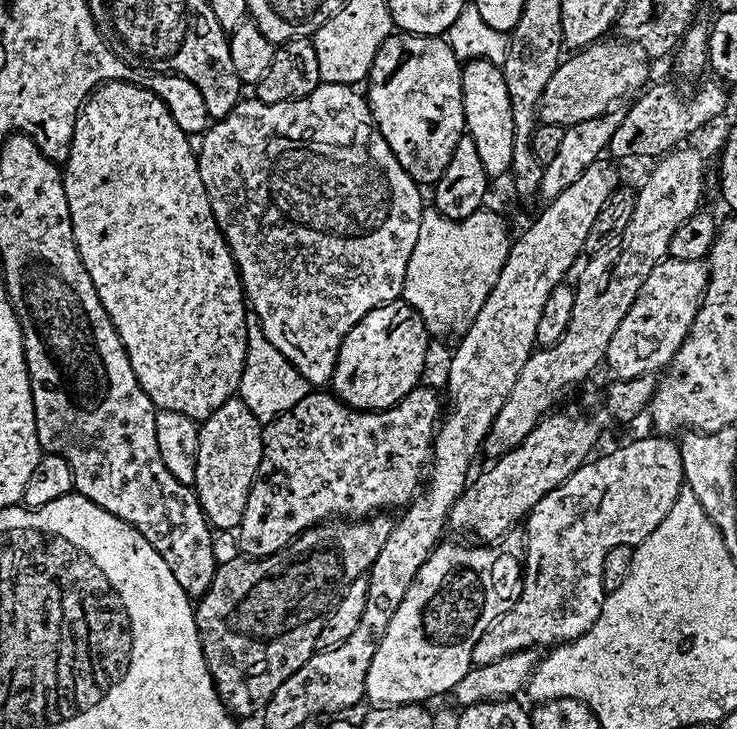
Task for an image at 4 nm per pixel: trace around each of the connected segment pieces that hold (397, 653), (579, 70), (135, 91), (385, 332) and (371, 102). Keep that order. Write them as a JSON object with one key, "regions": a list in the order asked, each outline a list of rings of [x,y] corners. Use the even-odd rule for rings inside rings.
{"regions":[[[[416,600],[402,602],[398,610],[386,628],[381,644],[371,656],[372,661],[366,674],[364,683],[364,695],[376,706],[389,704],[418,704],[428,702],[431,696],[440,696],[443,692],[451,693],[462,682],[462,678],[468,669],[473,667],[472,660],[458,660],[458,656],[448,654],[464,654],[458,652],[458,648],[424,648],[422,636],[420,636],[420,620],[416,614]],[[420,656],[420,662],[418,662]]],[[[616,38],[608,39],[601,39],[595,44],[589,44],[587,48],[573,51],[569,60],[568,57],[561,59],[540,96],[538,116],[543,123],[557,124],[565,130],[587,125],[592,122],[588,120],[594,119],[627,88],[639,89],[645,83],[643,80],[648,76],[649,61],[633,45]]],[[[105,82],[96,91],[84,101],[84,107],[80,113],[76,115],[76,125],[74,126],[74,134],[72,135],[72,145],[70,146],[70,154],[62,168],[64,178],[64,189],[66,190],[66,202],[70,206],[70,214],[72,215],[72,233],[76,239],[78,246],[78,254],[82,258],[82,262],[86,266],[86,274],[90,274],[90,282],[94,282],[94,290],[98,294],[98,298],[102,302],[102,306],[106,310],[106,314],[110,318],[110,322],[116,327],[116,332],[120,335],[122,346],[126,350],[126,354],[130,358],[130,366],[134,370],[134,374],[138,378],[138,382],[142,386],[142,390],[146,390],[146,394],[152,400],[153,405],[157,409],[166,412],[177,412],[178,414],[186,414],[194,421],[202,422],[210,414],[214,414],[214,410],[218,410],[218,406],[222,406],[222,402],[233,399],[237,395],[240,387],[240,379],[242,378],[242,370],[244,369],[244,359],[248,353],[248,320],[244,316],[244,308],[246,312],[246,297],[244,288],[240,284],[240,274],[236,271],[236,264],[232,261],[232,251],[228,249],[224,242],[224,236],[220,232],[218,222],[212,213],[210,206],[210,198],[206,194],[206,186],[200,177],[200,162],[197,153],[194,151],[194,144],[191,144],[189,133],[183,132],[178,126],[178,122],[174,122],[174,118],[161,100],[156,97],[153,92],[146,86],[139,88],[136,82]]],[[[403,299],[391,300],[370,310],[352,327],[350,334],[340,347],[336,368],[332,371],[331,391],[349,408],[365,412],[379,412],[382,408],[393,408],[402,397],[421,383],[420,371],[424,368],[424,355],[428,352],[429,333],[423,318]]],[[[397,31],[385,38],[378,54],[374,54],[366,84],[368,109],[372,111],[372,121],[376,123],[382,138],[386,138],[394,158],[398,158],[402,170],[406,170],[417,185],[432,186],[442,178],[454,146],[465,135],[461,67],[460,57],[454,54],[447,39],[440,36],[419,36],[413,32]]]]}

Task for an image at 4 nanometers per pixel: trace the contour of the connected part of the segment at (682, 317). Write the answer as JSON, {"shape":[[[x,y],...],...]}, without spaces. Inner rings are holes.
{"shape":[[[665,258],[657,262],[646,282],[642,282],[630,310],[626,310],[626,318],[622,318],[618,330],[614,330],[614,338],[610,338],[606,364],[612,367],[611,375],[633,380],[659,373],[671,364],[674,354],[688,336],[707,285],[708,266],[704,260]]]}

